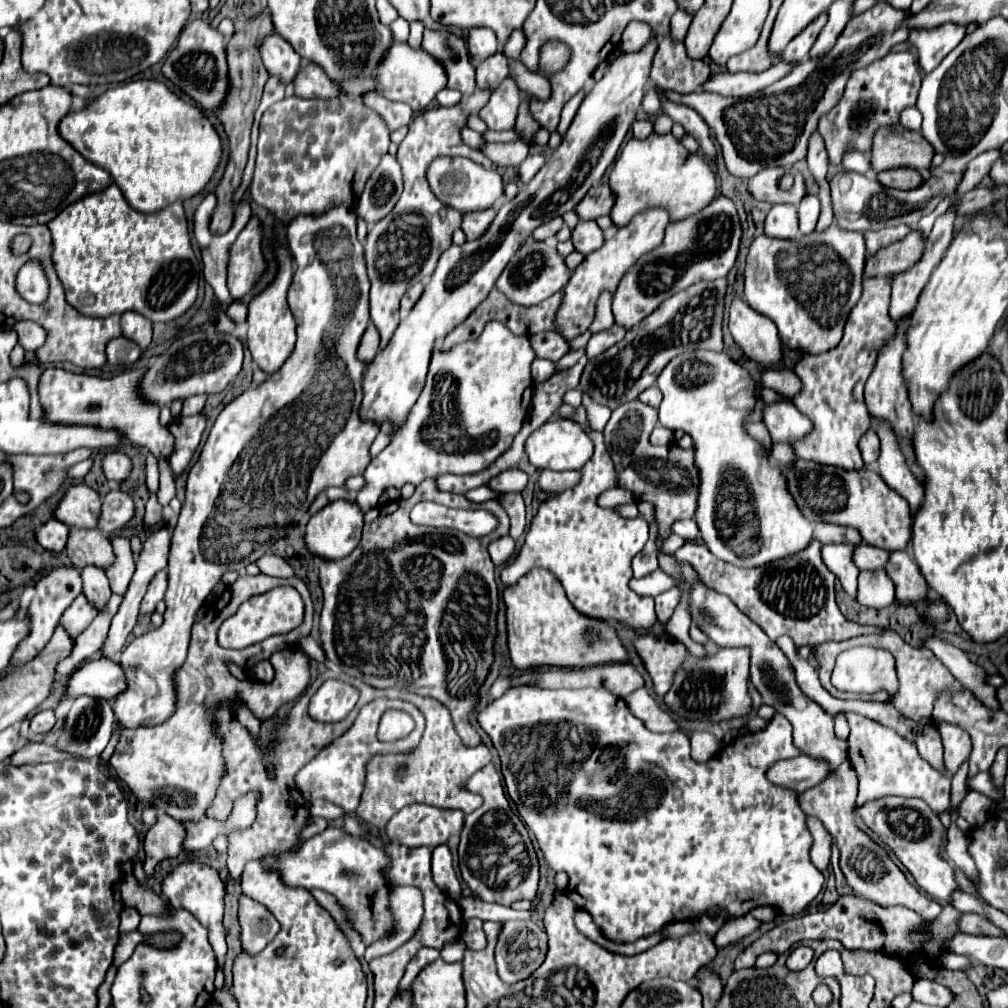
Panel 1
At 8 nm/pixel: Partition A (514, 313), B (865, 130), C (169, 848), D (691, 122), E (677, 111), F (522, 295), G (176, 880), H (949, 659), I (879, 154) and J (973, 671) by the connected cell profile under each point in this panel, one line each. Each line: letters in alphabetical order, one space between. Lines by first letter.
A
B
C
D E
F
G
H J
I

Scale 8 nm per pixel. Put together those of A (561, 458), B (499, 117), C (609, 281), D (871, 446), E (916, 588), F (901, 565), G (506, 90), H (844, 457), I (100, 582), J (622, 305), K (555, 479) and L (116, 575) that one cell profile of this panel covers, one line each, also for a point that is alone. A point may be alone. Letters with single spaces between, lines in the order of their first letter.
A
B G
C
D
E F
H
I
J
K
L

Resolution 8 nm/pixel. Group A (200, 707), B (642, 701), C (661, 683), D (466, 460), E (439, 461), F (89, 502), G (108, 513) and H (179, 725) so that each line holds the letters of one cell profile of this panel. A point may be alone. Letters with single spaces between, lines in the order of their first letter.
A H
B
C
D E
F
G

